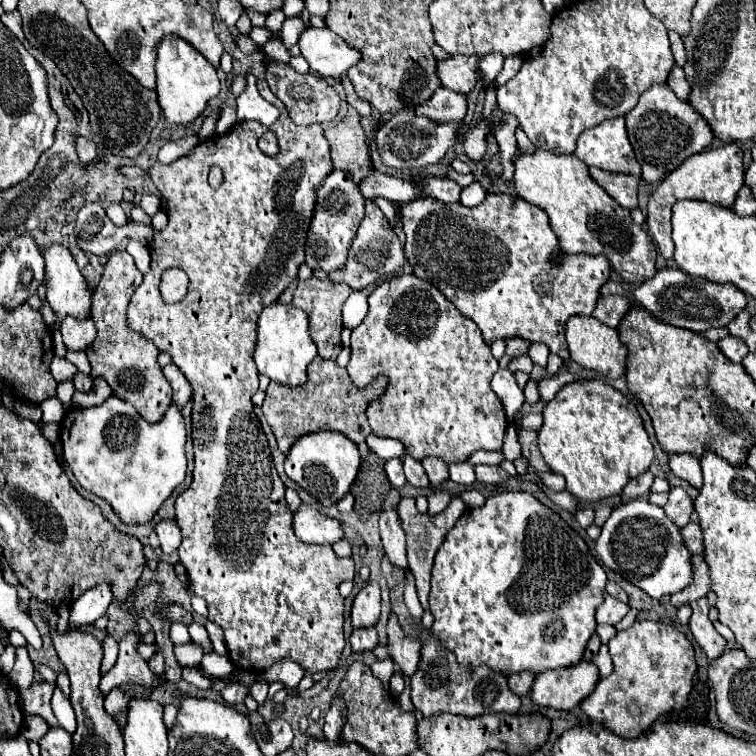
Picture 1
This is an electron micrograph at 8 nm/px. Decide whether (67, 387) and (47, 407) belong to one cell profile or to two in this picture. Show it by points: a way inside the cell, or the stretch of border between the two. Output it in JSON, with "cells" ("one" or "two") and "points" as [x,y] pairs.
{"cells":"two","points":[[56,396],[60,398],[60,402],[62,403],[64,412],[66,414]]}

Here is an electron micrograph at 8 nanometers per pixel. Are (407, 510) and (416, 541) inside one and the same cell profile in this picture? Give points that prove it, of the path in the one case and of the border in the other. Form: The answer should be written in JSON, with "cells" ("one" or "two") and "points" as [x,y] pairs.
{"cells":"one","points":[[406,526]]}

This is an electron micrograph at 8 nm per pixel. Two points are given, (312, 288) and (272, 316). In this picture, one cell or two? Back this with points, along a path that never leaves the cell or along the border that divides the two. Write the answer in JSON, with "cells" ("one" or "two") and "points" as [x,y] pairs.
{"cells":"two","points":[[292,304],[299,309],[303,309],[309,316],[309,331],[315,345],[317,345],[318,356]]}

